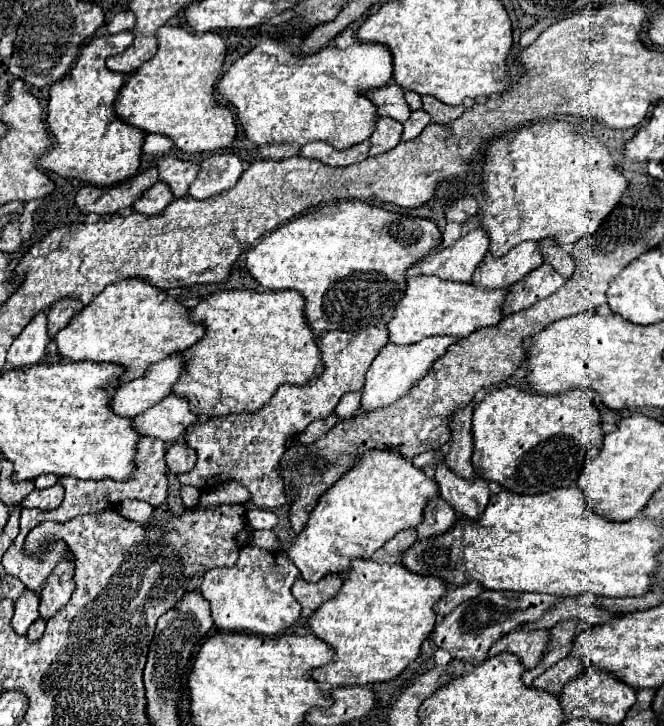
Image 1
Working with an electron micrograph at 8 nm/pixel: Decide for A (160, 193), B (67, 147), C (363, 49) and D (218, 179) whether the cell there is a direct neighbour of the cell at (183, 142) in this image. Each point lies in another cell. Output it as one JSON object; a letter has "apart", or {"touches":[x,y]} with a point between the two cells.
{"A":"apart","B":{"touches":[119,116]},"C":{"touches":[219,95]},"D":{"touches":[217,151]}}

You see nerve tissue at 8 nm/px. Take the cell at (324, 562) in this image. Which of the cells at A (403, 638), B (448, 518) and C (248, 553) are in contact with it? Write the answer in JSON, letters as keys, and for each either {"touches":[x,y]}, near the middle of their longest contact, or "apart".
{"A":{"touches":[352,561]},"B":{"touches":[426,509]},"C":{"touches":[293,562]}}

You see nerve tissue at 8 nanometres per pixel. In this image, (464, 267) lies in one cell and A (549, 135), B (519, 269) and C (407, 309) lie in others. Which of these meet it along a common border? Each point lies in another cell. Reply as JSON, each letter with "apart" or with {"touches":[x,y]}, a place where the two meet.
{"A":{"touches":[488,236]},"B":{"touches":[478,265]},"C":{"touches":[446,280]}}

